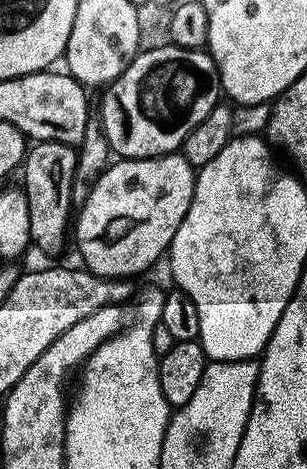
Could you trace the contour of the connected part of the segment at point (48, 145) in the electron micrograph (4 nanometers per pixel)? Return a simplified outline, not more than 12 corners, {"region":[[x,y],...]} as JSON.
{"region":[[36,142],[22,163],[31,245],[56,250],[77,147]]}

